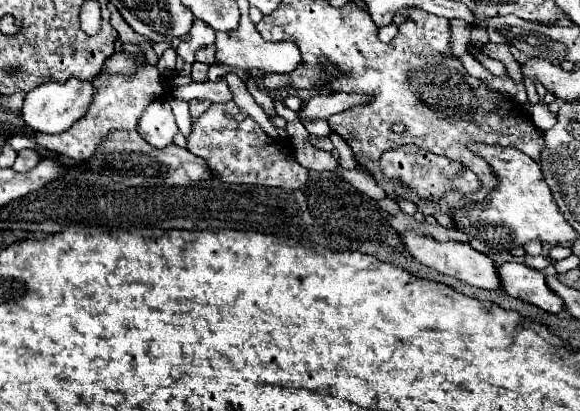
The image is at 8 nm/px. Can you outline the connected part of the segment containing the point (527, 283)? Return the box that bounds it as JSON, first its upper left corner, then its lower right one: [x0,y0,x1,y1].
[497,263,563,313]

